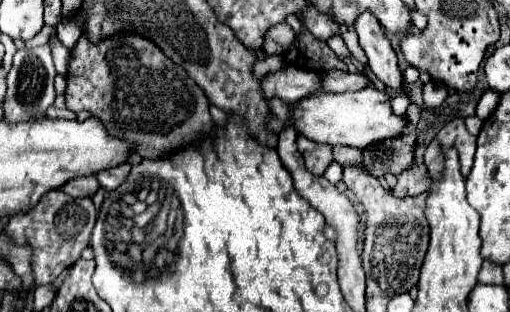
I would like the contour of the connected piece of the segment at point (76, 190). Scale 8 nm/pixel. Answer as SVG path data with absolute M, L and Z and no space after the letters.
M79 177L75 181L67 181L67 185L61 187L61 191L71 197L93 197L97 189L99 183L95 177Z

